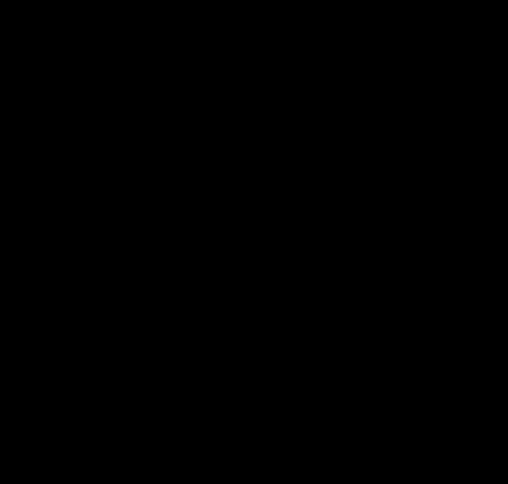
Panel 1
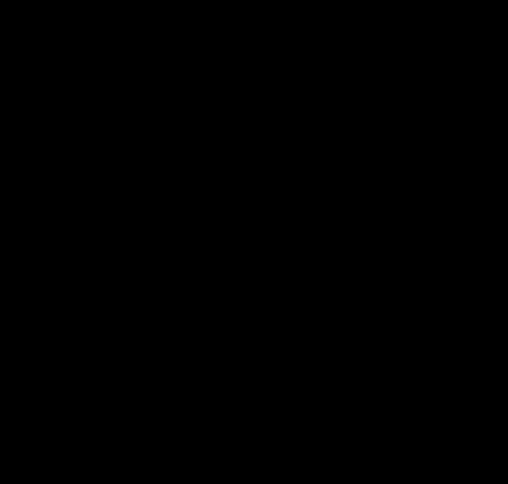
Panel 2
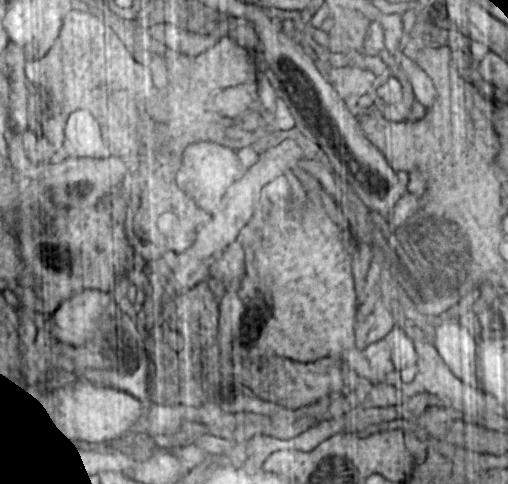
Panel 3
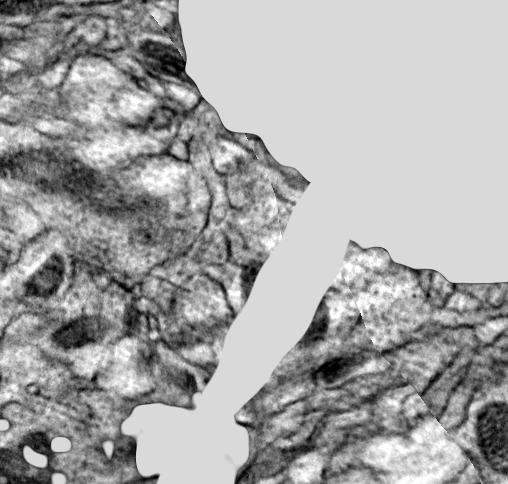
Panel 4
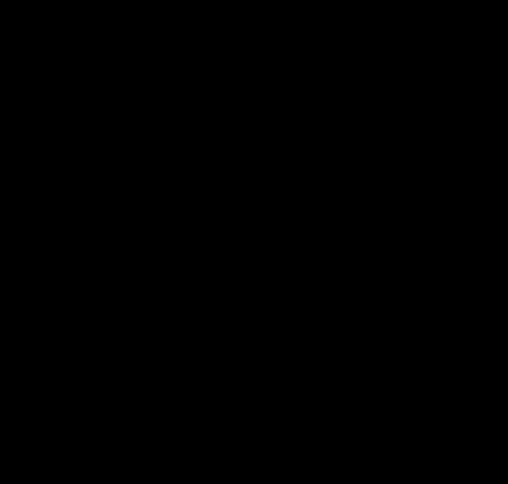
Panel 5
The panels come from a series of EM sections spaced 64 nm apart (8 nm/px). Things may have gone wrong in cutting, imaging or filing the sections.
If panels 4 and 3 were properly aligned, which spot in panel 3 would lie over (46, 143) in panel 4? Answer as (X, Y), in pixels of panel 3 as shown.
(152, 95)

